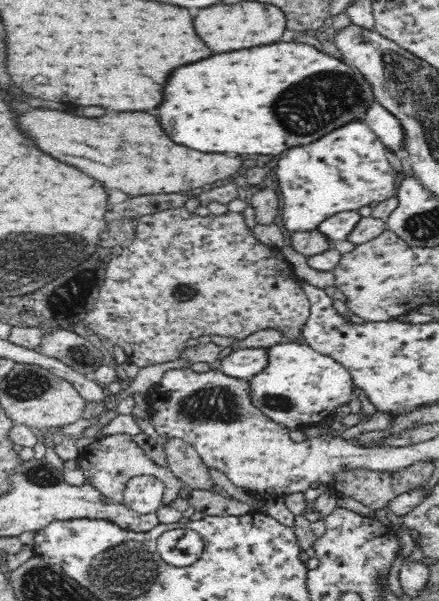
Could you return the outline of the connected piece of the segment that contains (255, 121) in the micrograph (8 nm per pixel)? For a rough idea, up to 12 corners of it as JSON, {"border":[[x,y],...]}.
{"border":[[305,43],[178,67],[154,111],[202,153],[278,155],[372,86]]}

